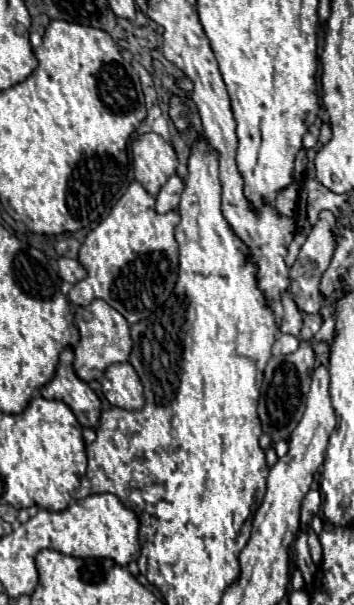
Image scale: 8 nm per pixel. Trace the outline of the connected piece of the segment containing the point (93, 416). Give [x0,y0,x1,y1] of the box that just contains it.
[41,349,101,427]

